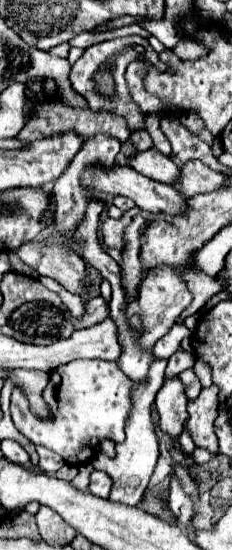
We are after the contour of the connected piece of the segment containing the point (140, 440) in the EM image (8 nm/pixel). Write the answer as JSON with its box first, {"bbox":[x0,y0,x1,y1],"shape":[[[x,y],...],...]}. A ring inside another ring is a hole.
{"bbox":[91,360,167,506],"shape":[[[155,360],[151,364],[151,370],[149,370],[147,380],[141,382],[137,388],[133,388],[133,392],[131,392],[131,404],[133,404],[133,408],[131,408],[129,424],[125,426],[127,438],[125,438],[123,444],[117,444],[115,446],[117,456],[115,458],[95,456],[93,462],[91,462],[93,468],[105,470],[111,476],[113,488],[111,488],[109,498],[115,500],[115,502],[123,502],[127,506],[135,506],[143,498],[143,494],[147,490],[147,484],[149,484],[149,478],[151,478],[153,468],[155,468],[157,458],[159,458],[159,442],[157,442],[157,430],[155,430],[153,418],[151,418],[151,406],[153,406],[153,400],[155,400],[157,390],[163,384],[165,366],[167,366],[165,360]]]}

